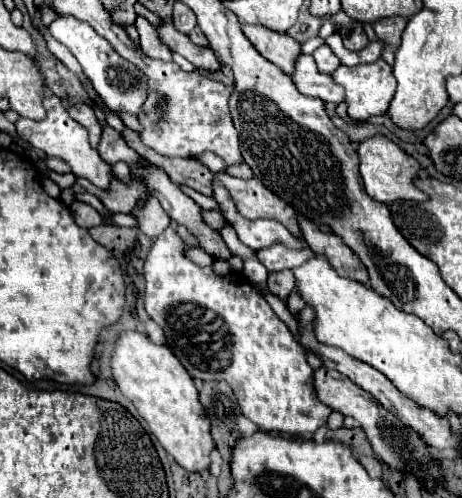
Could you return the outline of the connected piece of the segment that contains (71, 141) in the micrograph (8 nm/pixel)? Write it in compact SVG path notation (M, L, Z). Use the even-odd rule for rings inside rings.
M48 96L48 98L44 100L44 108L46 108L46 112L48 112L48 116L46 116L44 120L36 122L36 120L20 118L20 120L16 122L16 132L18 132L18 136L20 136L24 142L28 142L32 148L42 150L42 152L48 154L48 156L58 156L58 158L62 158L64 162L68 162L70 168L72 168L72 172L74 172L76 176L82 176L82 178L90 180L92 184L96 184L98 188L108 190L108 186L110 186L110 182L112 182L112 178L114 178L112 166L106 164L106 162L100 158L100 154L90 146L90 142L88 142L88 130L86 130L82 124L78 124L76 120L72 120L72 118L68 116L68 112L66 112L66 108L62 106L62 102L60 102L58 96Z

